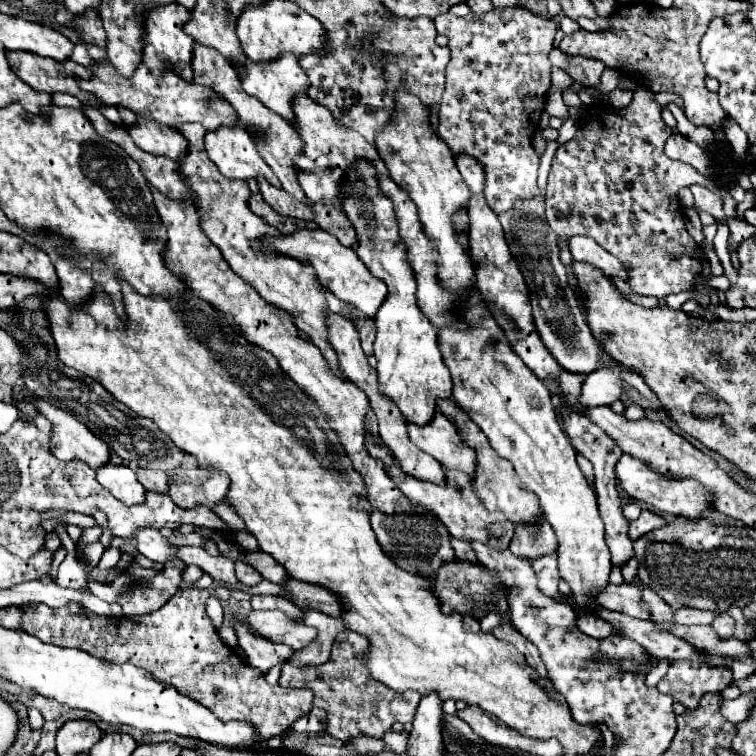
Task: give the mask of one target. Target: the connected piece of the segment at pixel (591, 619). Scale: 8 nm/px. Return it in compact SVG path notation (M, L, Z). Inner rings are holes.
M580 615L578 617L578 627L582 633L594 637L594 639L606 639L610 635L614 635L614 627L600 619L600 617L594 617L594 615Z

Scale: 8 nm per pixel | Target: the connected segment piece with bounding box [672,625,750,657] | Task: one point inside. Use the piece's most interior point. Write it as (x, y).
(704, 638)

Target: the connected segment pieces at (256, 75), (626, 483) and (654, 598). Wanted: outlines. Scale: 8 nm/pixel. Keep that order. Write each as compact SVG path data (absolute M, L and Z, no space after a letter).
M288 53L282 59L276 59L272 63L252 63L252 61L248 61L246 71L244 71L240 81L242 81L242 87L244 87L246 93L250 93L258 101L262 101L270 111L278 113L288 123L294 123L292 99L298 93L306 93L308 91L308 75L302 71L298 59L294 55L288 55Z
M630 455L620 457L620 461L616 465L616 475L618 475L620 487L632 499L646 503L654 511L664 511L664 513L670 513L676 517L686 517L690 521L696 521L696 519L702 519L706 507L712 505L712 493L704 485L700 485L692 479L682 479L682 481L668 479L668 477L652 471L650 467L644 467L644 463L640 459L632 459Z
M642 585L642 589L644 589L644 601L648 603L648 607L652 611L652 621L672 619L672 609L666 603L662 603L662 599L652 589L648 589L644 585Z

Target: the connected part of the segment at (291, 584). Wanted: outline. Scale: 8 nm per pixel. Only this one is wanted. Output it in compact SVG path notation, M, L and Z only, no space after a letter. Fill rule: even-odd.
M298 579L284 581L282 587L284 587L284 597L288 601L296 603L300 609L312 607L312 609L322 611L322 613L326 613L330 617L342 615L340 601L336 601L336 597L330 591L326 591L324 587L316 587L316 585L298 581Z

